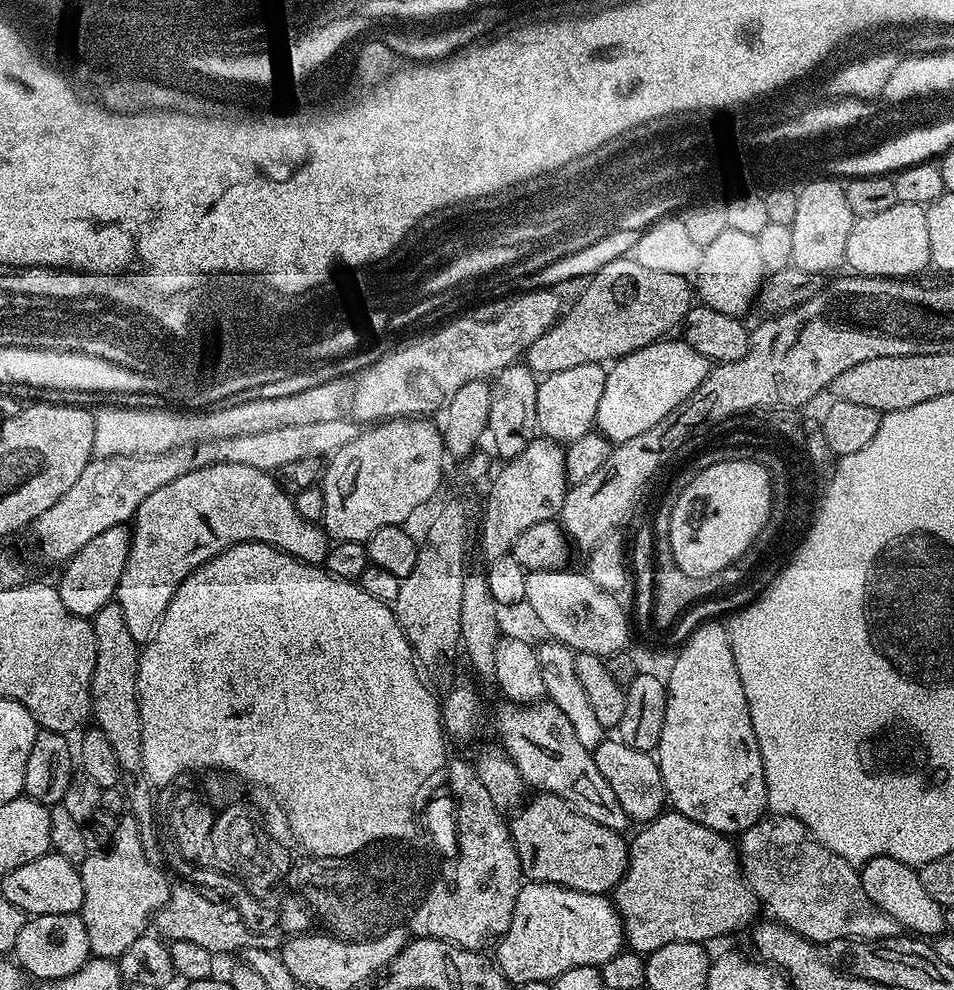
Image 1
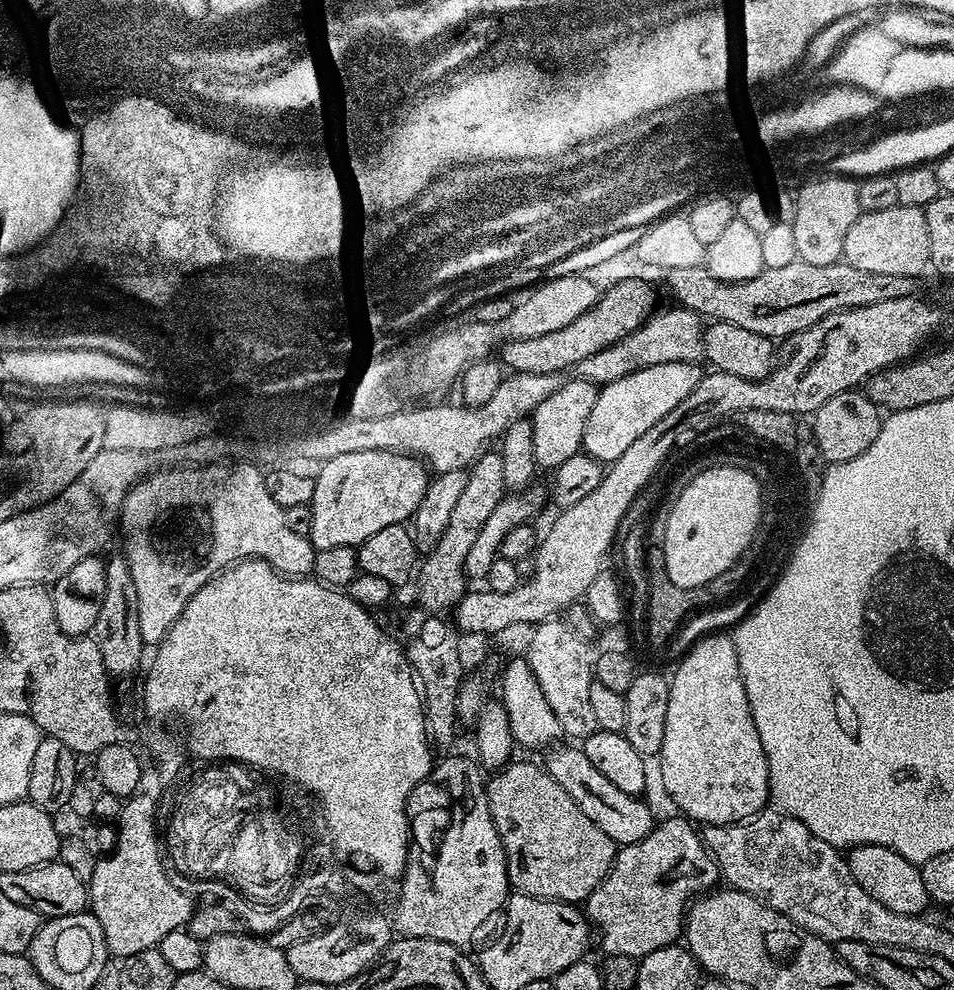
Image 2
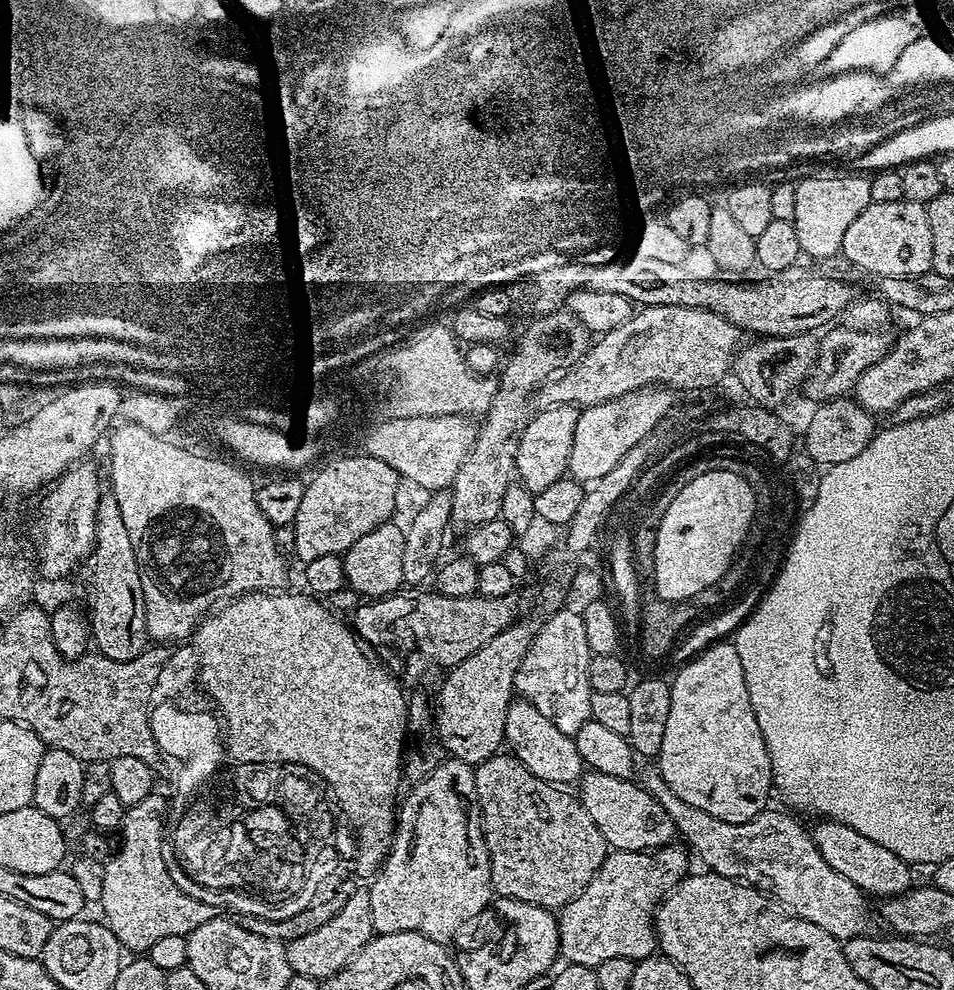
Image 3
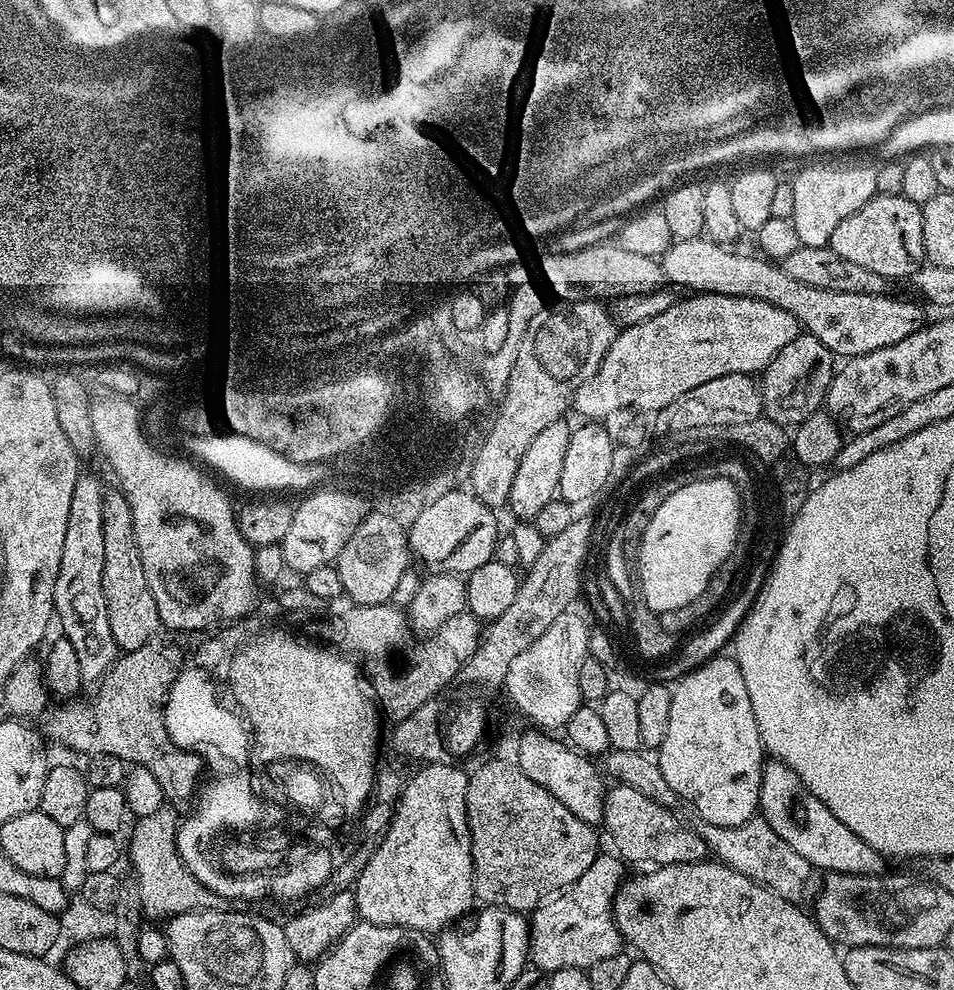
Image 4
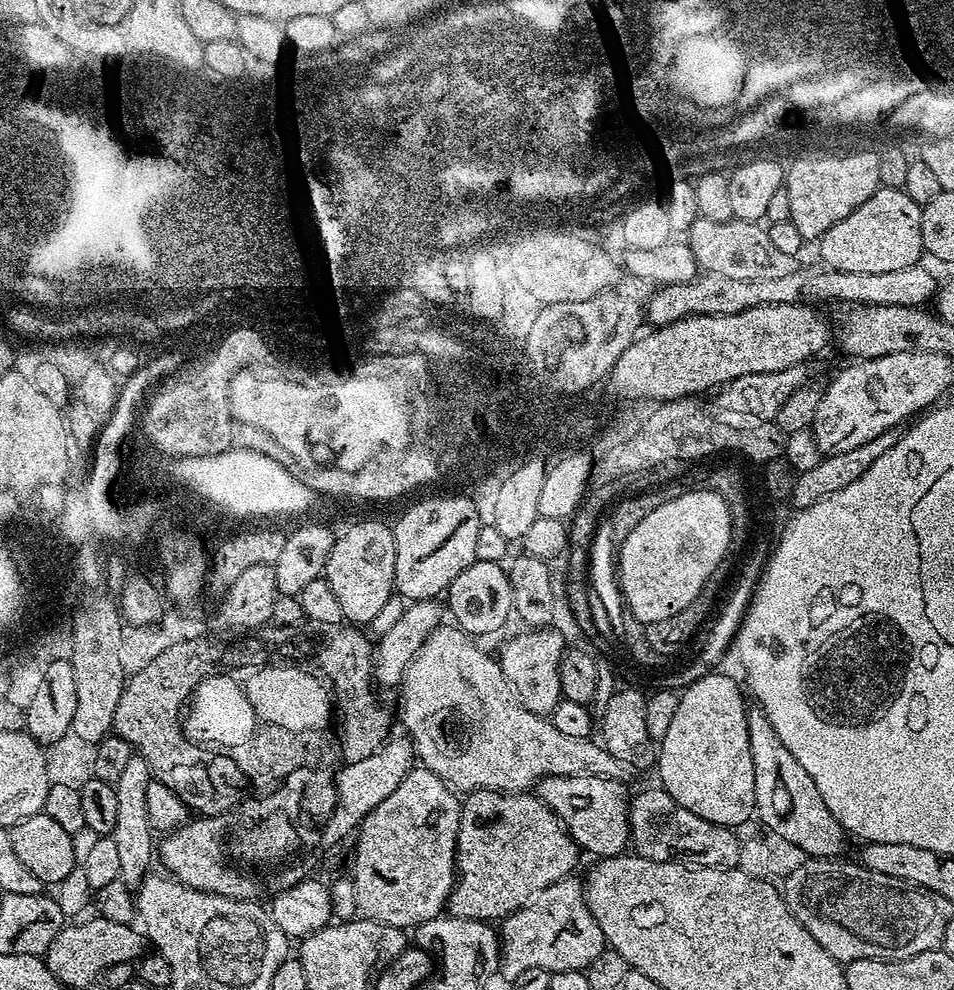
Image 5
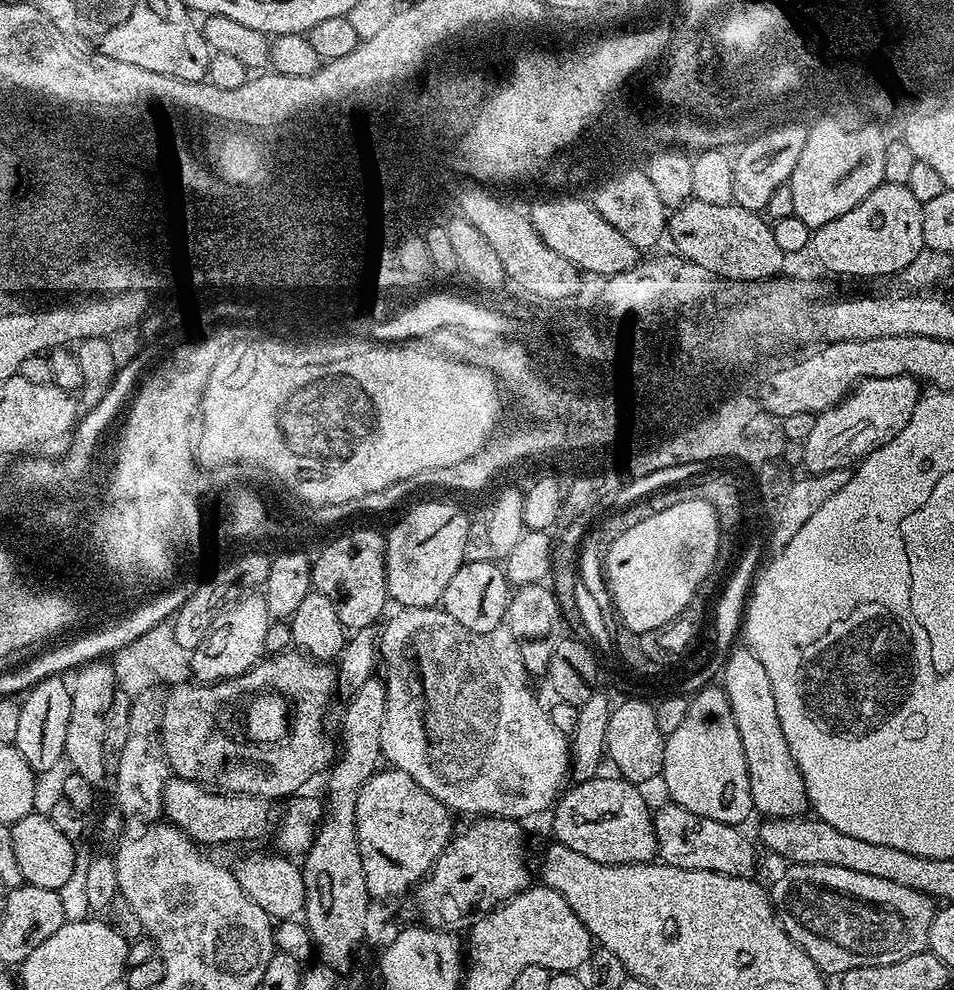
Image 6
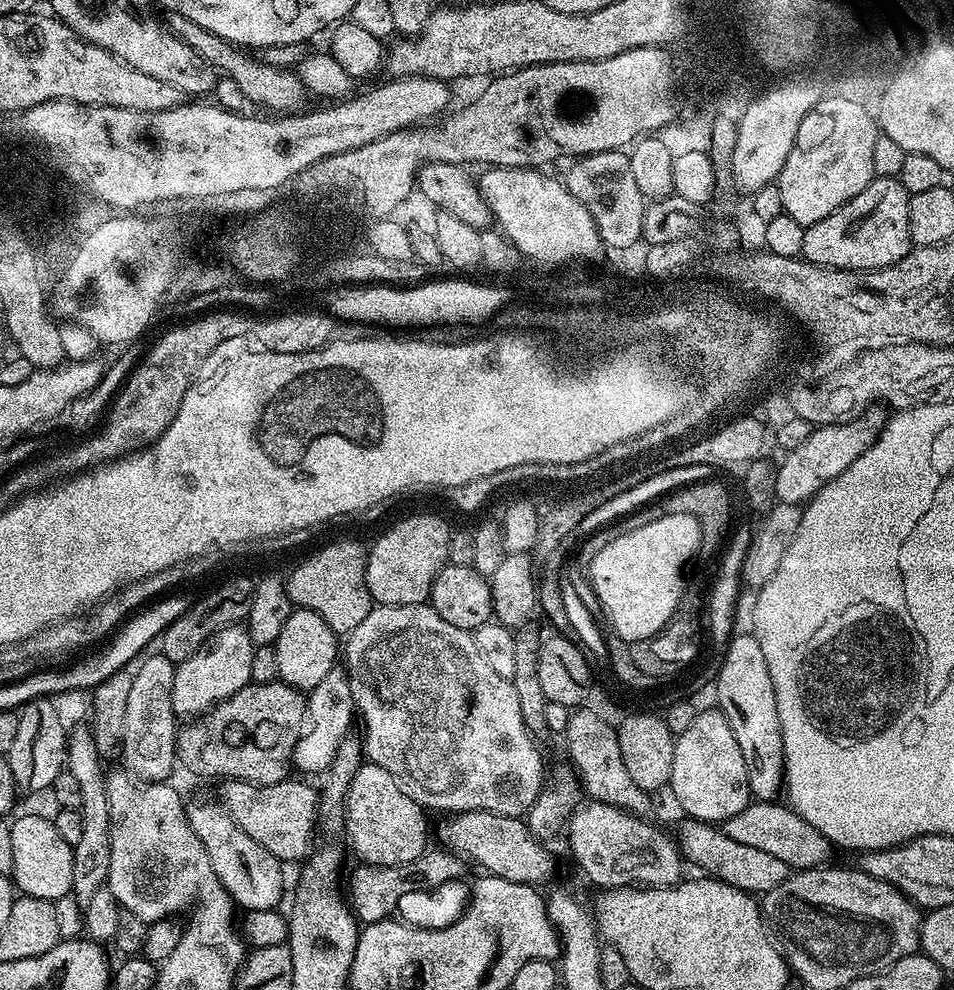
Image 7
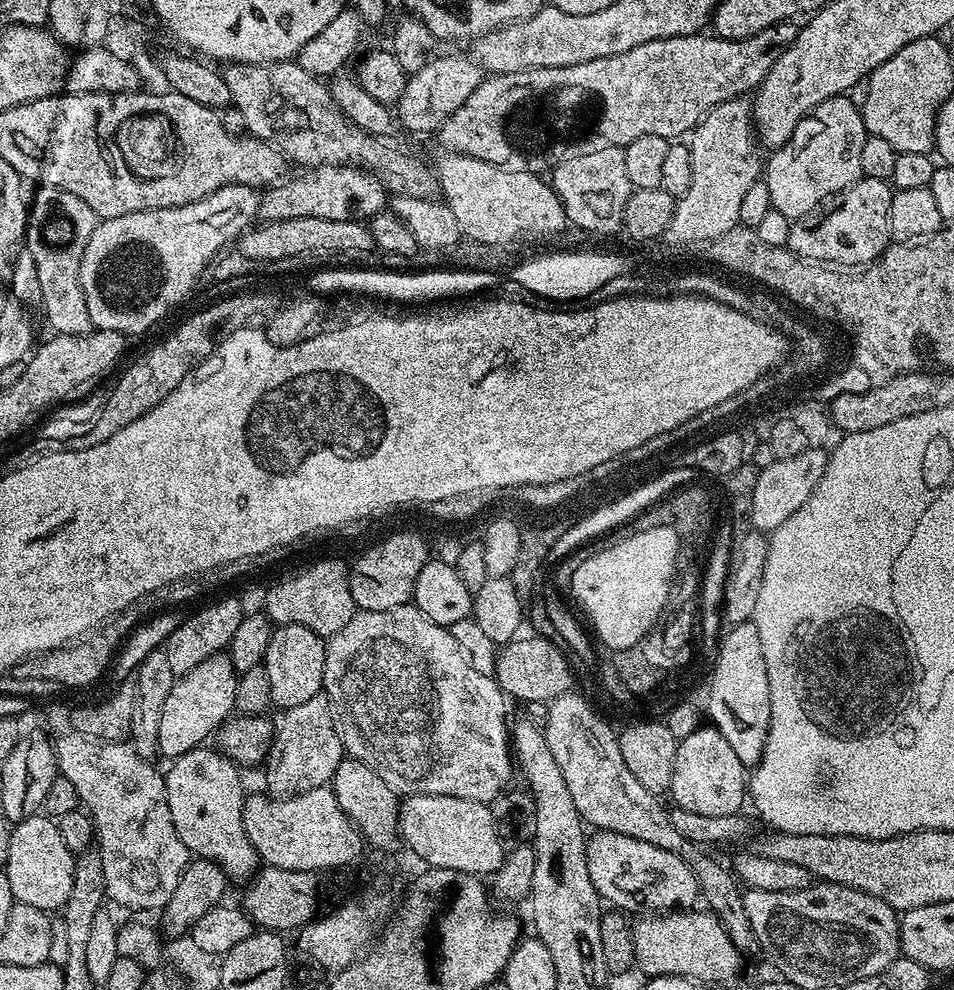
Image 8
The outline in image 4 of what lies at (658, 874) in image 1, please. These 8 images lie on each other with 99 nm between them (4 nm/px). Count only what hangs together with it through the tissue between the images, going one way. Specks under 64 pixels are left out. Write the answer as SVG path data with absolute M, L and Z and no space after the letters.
M601 854L594 858L594 866L578 878L569 888L547 899L530 916L530 935L528 937L528 955L531 963L549 974L567 968L583 968L587 970L594 966L601 958L610 958L622 951L622 937L616 921L612 919L612 902L616 898L616 892L626 879L625 861L619 855Z

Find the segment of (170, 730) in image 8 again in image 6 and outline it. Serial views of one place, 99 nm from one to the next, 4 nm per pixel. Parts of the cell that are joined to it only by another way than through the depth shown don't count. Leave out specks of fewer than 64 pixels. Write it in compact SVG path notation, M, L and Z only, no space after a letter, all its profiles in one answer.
M245 593L228 604L215 616L200 645L191 651L188 668L190 666L193 677L209 684L244 675L265 655L266 631L271 621L263 593Z

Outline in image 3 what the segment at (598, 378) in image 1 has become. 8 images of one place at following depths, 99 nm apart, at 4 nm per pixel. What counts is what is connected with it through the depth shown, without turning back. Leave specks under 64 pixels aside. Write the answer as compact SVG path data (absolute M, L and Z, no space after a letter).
M552 404L548 408L540 408L529 420L526 430L522 430L522 438L518 442L518 458L516 474L519 483L529 488L533 494L546 490L553 482L565 479L570 462L570 446L574 446L574 426L578 426L580 408L575 404Z

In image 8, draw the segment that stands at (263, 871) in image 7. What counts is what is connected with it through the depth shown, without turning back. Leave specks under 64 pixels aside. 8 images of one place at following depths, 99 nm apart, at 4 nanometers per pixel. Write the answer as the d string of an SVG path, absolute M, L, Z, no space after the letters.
M201 746L182 754L171 761L169 772L164 776L166 798L170 802L170 818L174 818L174 830L178 830L178 838L186 842L189 853L193 857L213 860L224 869L229 881L247 882L258 871L258 857L252 848L252 842L244 833L244 802L246 791L240 781L241 769L230 757L215 747Z

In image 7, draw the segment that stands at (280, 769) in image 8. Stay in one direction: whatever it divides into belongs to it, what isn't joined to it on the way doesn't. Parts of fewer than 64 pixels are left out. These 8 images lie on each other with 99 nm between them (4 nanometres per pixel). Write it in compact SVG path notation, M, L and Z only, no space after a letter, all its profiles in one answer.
M340 666L332 668L307 695L306 727L292 751L295 771L324 773L334 760L334 754L338 754L340 743L350 734L351 728L348 727L352 720L354 724L354 707L347 671Z

